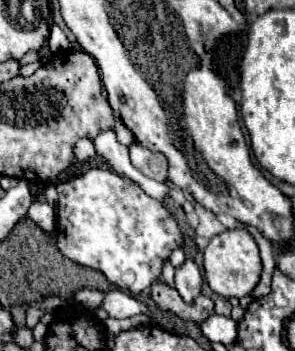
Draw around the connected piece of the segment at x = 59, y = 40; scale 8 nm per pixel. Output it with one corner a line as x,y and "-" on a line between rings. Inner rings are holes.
56,24
50,28
48,46
50,46
50,50
52,50
54,54
68,50
68,38
66,38
66,34
62,32
62,28
60,28
60,26
56,26

